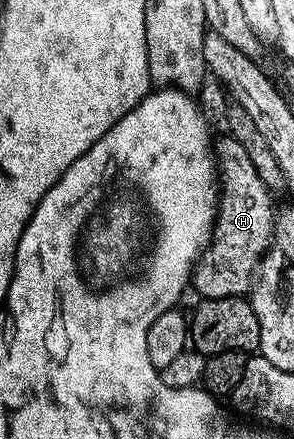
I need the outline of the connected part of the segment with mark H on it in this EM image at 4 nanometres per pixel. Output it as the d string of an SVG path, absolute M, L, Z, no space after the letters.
M223 136L220 142L218 139L217 174L221 179L221 201L217 206L213 237L195 263L190 281L203 300L250 295L259 263L272 245L275 232L277 210L271 207L273 195L261 184L261 176L257 176L257 168L253 168L245 147L230 136Z

